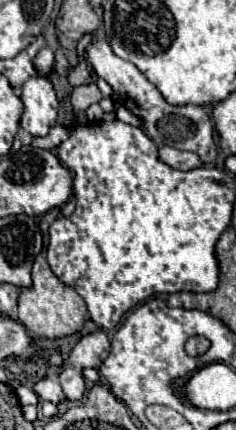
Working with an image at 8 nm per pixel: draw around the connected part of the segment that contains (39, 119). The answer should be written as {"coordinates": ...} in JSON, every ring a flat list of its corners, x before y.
{"coordinates":[[38,73,30,77,22,87,20,99,24,103,20,125,34,137,46,137,58,115,58,99,50,75]]}

